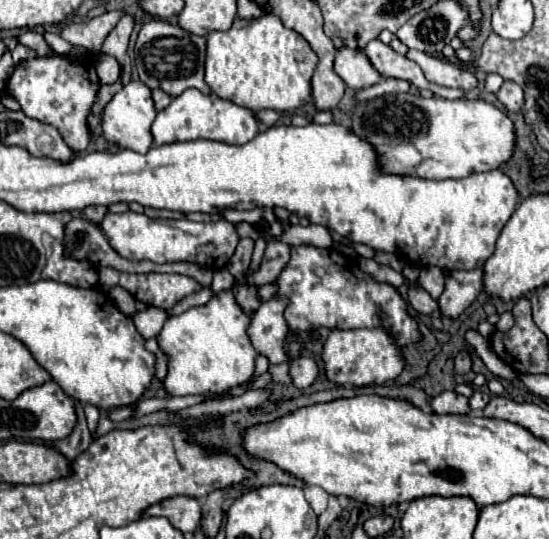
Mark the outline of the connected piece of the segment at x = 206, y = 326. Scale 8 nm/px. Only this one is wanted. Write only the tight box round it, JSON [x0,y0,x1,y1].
[158,291,256,395]

